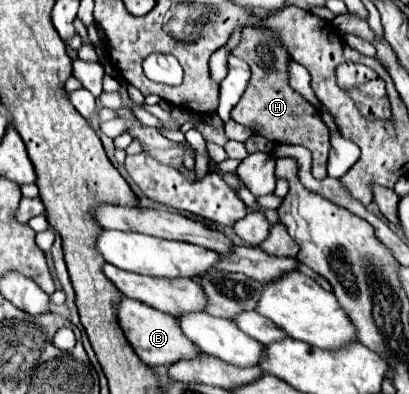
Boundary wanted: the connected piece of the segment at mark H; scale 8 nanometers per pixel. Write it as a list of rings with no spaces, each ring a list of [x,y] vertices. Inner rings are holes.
[[[245,26],[241,44],[231,52],[237,58],[243,58],[251,68],[251,80],[247,84],[247,90],[243,92],[239,104],[231,110],[231,118],[247,128],[251,128],[255,134],[265,136],[273,142],[289,142],[289,144],[301,144],[313,154],[313,176],[325,178],[327,176],[327,152],[329,152],[329,130],[325,122],[321,120],[321,114],[317,108],[313,108],[301,94],[297,94],[289,86],[289,62],[291,56],[287,48],[281,44],[277,34],[271,28],[263,26]],[[257,44],[269,44],[273,48],[277,64],[273,68],[263,66],[259,56],[255,54]]]

